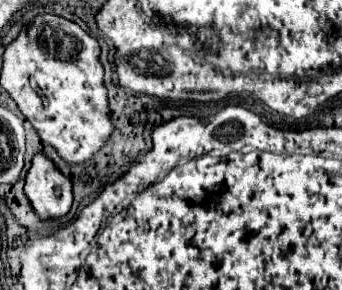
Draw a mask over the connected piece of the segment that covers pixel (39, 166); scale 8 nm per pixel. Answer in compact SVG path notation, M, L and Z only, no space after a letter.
M37 154L25 176L25 196L39 220L61 218L73 202L71 180L65 178L45 154Z

